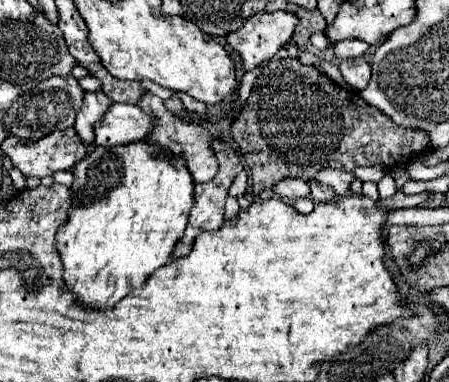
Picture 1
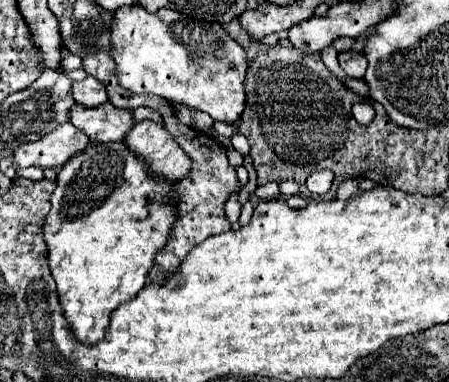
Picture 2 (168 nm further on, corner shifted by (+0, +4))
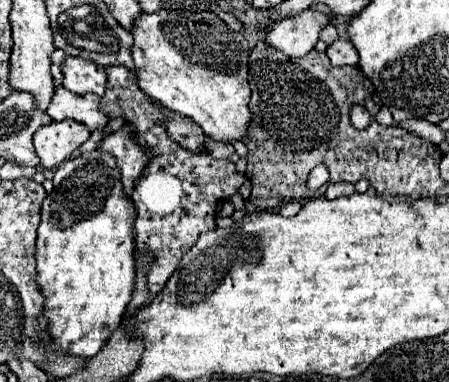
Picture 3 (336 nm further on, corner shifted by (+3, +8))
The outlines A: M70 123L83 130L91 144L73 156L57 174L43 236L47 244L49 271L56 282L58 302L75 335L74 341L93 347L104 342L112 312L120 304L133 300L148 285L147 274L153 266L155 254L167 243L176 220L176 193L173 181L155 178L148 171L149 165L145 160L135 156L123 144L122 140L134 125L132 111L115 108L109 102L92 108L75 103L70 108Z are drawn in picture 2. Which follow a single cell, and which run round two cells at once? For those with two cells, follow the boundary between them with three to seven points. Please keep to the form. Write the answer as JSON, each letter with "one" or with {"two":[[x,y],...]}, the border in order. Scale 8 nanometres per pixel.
{"A":{"two":[[122,141],[93,142],[91,144]]}}

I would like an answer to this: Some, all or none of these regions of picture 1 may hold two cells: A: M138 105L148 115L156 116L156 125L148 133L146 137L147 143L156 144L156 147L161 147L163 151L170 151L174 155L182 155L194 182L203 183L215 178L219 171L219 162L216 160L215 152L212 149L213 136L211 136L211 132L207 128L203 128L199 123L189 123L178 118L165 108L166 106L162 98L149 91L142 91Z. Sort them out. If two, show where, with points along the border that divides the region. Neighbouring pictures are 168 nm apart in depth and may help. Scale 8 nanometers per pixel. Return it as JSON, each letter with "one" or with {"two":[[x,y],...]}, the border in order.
{"A":"one"}

